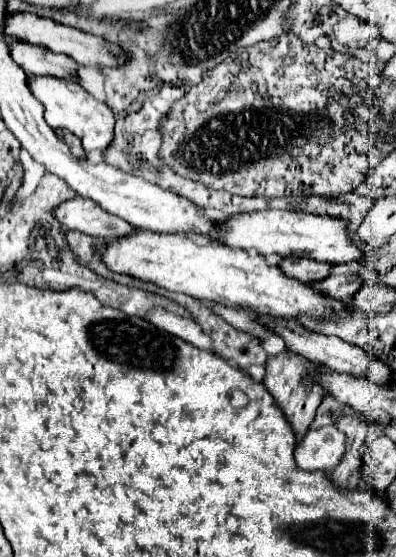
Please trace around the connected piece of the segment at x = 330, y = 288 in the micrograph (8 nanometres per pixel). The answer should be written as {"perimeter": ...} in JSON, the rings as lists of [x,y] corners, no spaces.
{"perimeter":[[[344,274],[344,276],[328,276],[320,282],[314,284],[314,290],[320,290],[320,294],[328,294],[336,300],[350,300],[356,290],[362,286],[360,278],[354,278],[354,274]]]}

